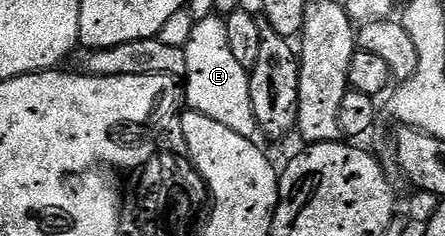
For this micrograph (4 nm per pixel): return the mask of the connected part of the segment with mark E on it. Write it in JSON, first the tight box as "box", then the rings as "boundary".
{"box":[183,16,259,139],"boundary":[[[212,16],[196,21],[183,46],[185,52],[185,102],[190,109],[201,116],[209,116],[209,120],[217,120],[217,124],[225,124],[225,128],[233,128],[237,136],[254,139],[259,134],[259,125],[253,116],[253,100],[251,99],[251,75],[235,57],[229,48],[229,32],[227,23],[222,17]]]}

